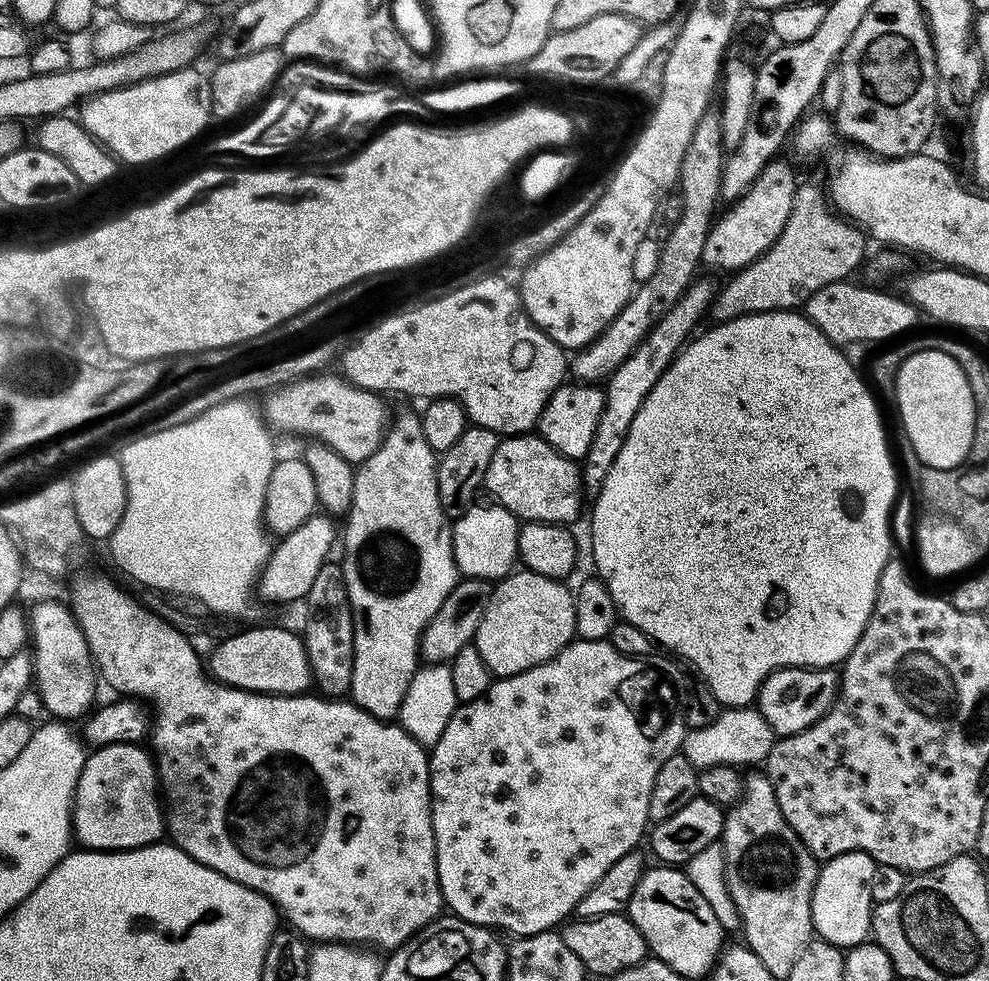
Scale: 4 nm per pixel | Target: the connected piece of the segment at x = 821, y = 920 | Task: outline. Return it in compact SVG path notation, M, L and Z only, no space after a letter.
M847 852L820 864L812 899L812 926L819 939L847 950L869 939L872 927L872 879L878 865L865 852Z

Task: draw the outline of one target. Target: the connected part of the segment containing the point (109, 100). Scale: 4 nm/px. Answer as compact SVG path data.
M195 67L108 90L88 98L81 105L78 120L101 146L127 165L153 158L190 138L200 124L208 124L208 106L198 104L198 80Z

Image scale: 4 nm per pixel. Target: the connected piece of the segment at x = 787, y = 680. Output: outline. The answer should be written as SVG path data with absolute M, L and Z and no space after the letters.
M780 668L762 682L754 704L777 737L793 736L820 721L837 695L838 676L832 668Z

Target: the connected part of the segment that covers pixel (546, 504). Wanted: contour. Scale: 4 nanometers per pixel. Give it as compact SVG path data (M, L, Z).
M532 432L499 441L485 470L483 487L497 503L527 523L569 525L579 516L584 498L579 465Z

